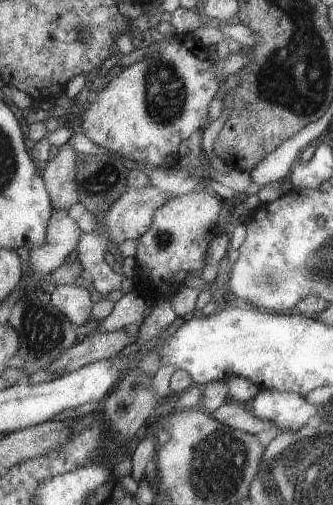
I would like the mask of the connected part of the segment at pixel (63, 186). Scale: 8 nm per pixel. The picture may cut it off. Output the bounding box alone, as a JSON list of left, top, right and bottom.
[42,141,78,210]

